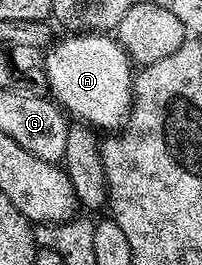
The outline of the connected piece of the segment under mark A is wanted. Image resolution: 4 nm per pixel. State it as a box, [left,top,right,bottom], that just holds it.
[46,35,132,129]

